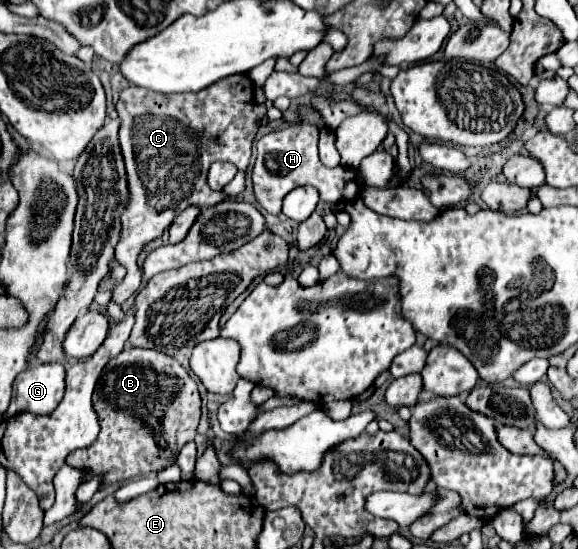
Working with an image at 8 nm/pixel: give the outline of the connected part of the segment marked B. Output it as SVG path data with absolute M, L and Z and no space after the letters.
M127 346L103 368L93 392L93 408L101 426L99 436L91 448L71 452L67 464L85 470L83 480L103 476L101 490L109 484L171 466L179 448L195 440L201 396L197 382L175 358L157 350Z

